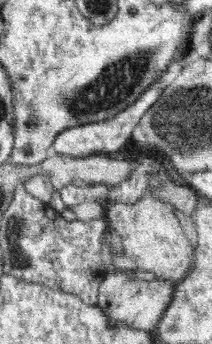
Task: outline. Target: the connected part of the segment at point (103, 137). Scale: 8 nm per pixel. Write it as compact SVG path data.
M170 67L157 79L150 84L147 90L144 90L139 98L132 102L126 109L119 111L106 121L90 122L88 125L80 125L80 127L72 127L72 129L64 129L62 133L58 133L54 145L52 145L52 152L58 155L64 155L72 158L84 158L91 155L108 155L110 153L118 152L122 147L129 143L132 137L132 132L142 119L142 115L146 113L150 107L156 105L160 99L160 89L166 83L166 77L170 77Z

